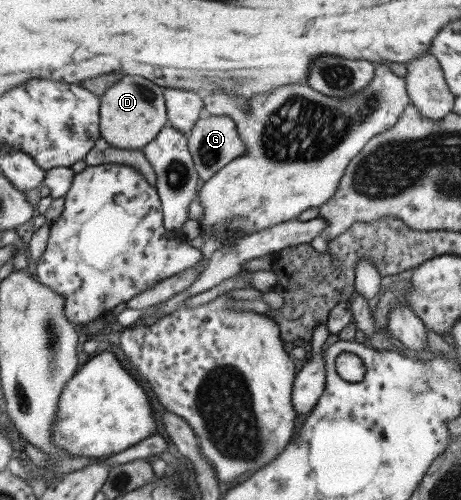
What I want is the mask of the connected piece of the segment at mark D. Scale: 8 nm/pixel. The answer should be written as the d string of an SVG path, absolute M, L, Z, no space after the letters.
M123 76L119 82L109 86L98 97L100 138L113 148L142 151L167 122L162 92L161 86L139 76Z

